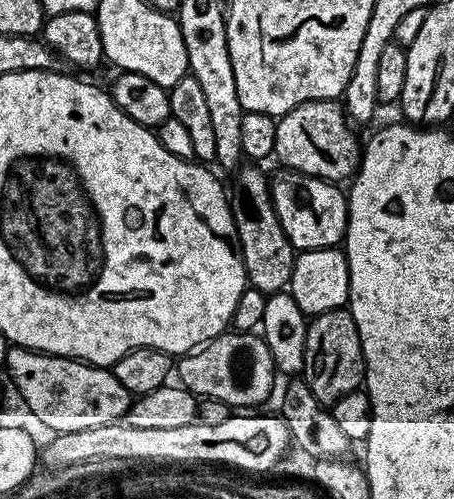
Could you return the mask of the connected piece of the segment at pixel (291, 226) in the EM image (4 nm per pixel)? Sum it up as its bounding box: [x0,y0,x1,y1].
[271,168,349,250]

